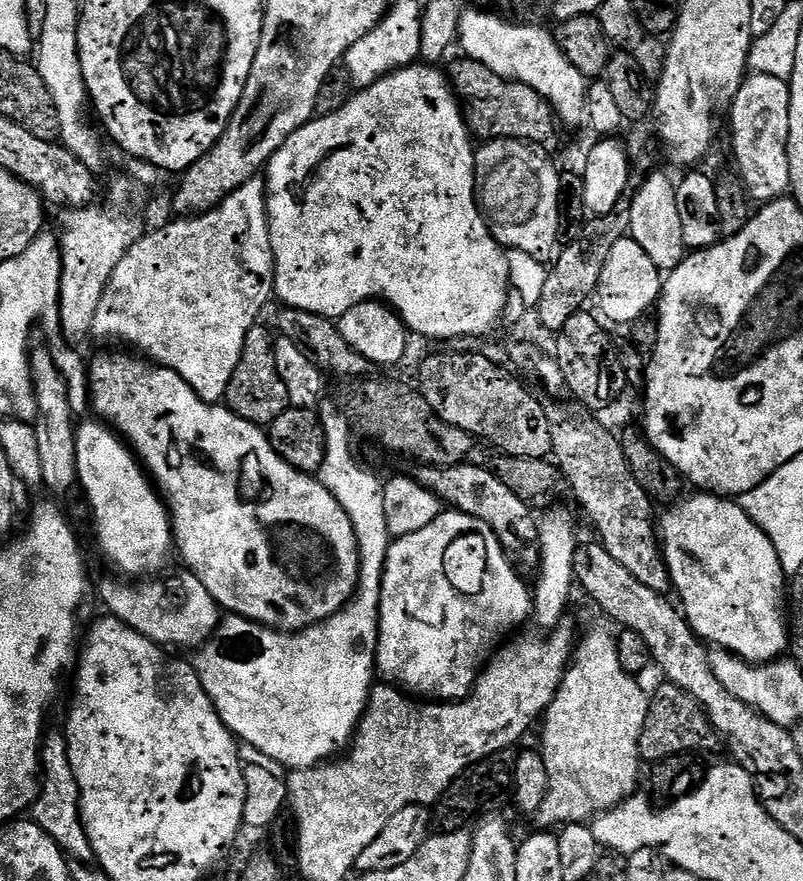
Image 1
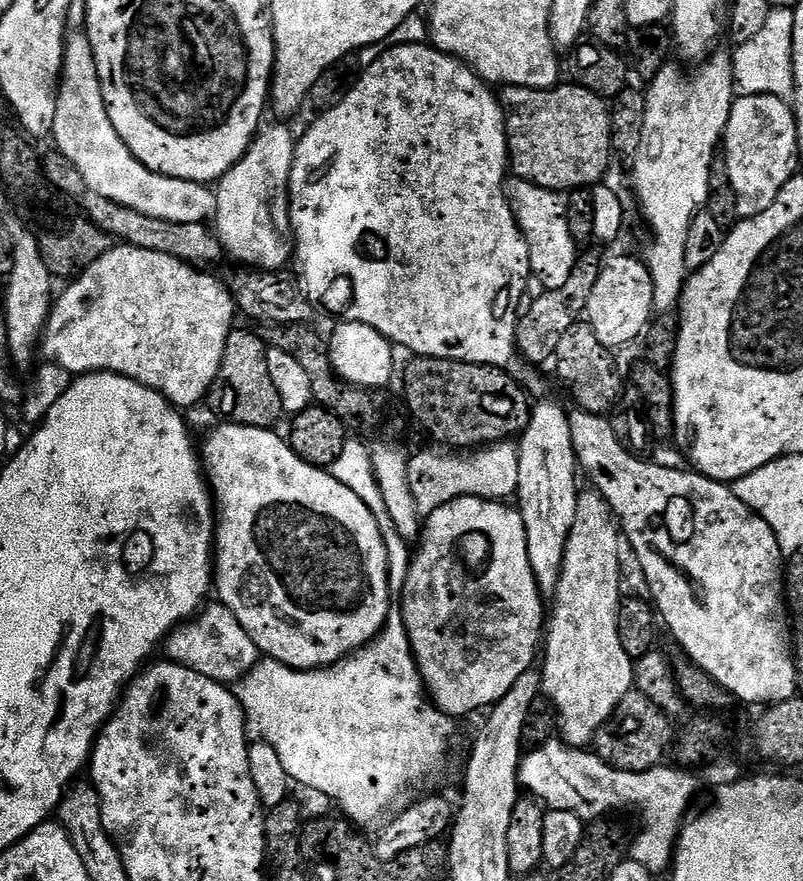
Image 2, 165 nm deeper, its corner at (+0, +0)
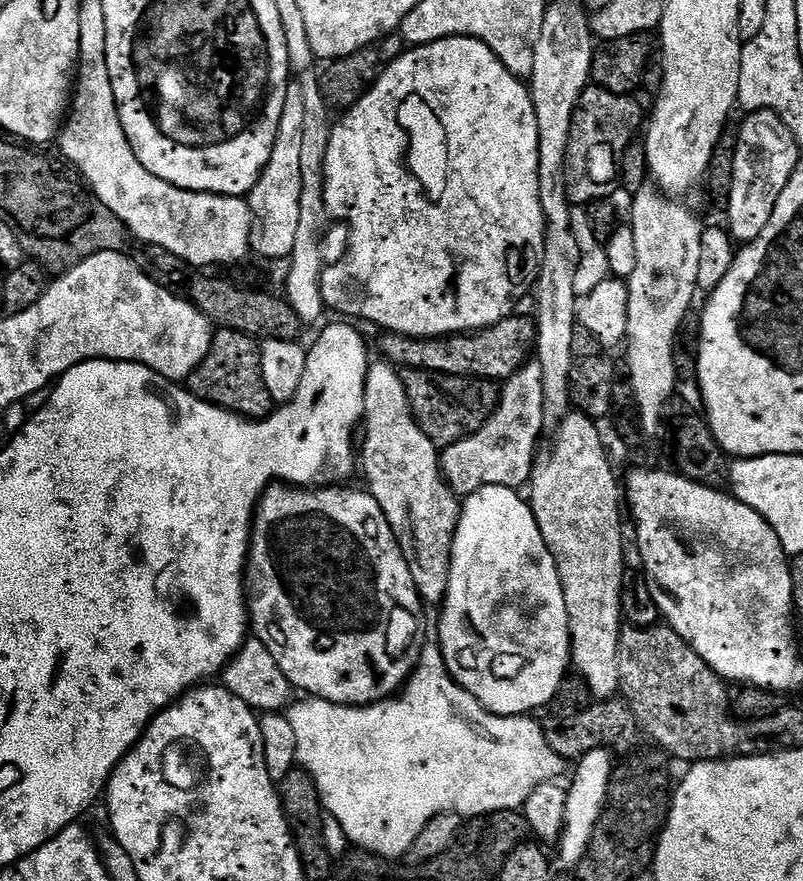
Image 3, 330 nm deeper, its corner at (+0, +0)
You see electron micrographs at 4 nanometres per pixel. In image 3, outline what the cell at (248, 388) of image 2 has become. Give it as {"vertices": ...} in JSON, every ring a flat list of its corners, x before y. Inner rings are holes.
{"vertices":[[229,328,219,329,213,335,206,358,188,375,186,388,198,399,217,404,227,412,235,412,249,420,262,420,274,408,270,390,266,390,266,382,262,378,260,344,253,337]]}

